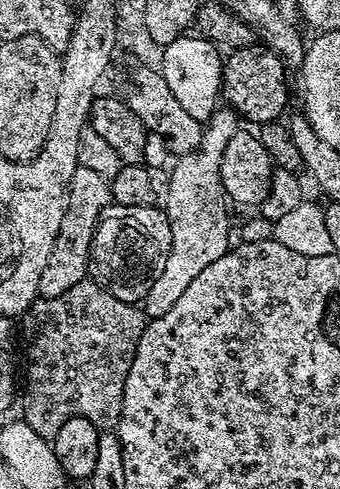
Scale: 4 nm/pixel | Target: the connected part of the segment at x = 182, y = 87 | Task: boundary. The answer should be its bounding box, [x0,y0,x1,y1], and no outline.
[159,38,223,122]

